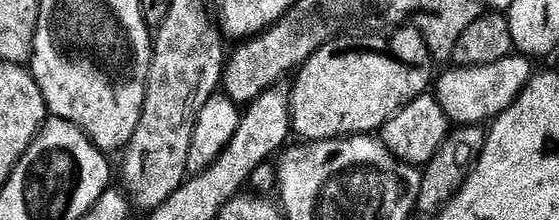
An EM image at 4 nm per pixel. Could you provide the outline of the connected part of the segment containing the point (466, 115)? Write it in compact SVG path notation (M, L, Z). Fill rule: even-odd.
M514 52L503 60L495 60L495 64L454 65L453 70L447 71L442 78L440 75L436 79L435 95L450 121L458 127L489 124L504 110L511 108L511 104L523 92L525 85L533 79L535 67L532 64L534 65L528 57Z

